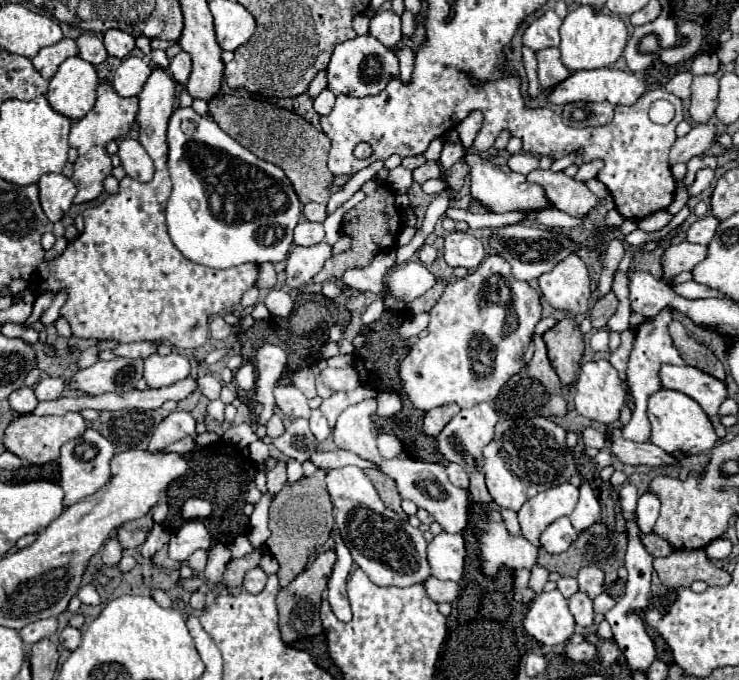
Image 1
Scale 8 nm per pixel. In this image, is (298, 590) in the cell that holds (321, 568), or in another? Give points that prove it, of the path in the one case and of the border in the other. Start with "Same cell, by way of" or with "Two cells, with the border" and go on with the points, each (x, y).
Same cell, by way of (314, 584)

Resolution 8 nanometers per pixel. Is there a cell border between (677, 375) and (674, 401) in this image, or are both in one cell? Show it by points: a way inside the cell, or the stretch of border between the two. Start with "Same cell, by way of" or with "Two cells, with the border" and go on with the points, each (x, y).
Two cells, with the border (662, 387), (683, 392), (689, 398), (693, 398), (709, 415), (711, 422), (714, 424), (715, 432), (720, 439)

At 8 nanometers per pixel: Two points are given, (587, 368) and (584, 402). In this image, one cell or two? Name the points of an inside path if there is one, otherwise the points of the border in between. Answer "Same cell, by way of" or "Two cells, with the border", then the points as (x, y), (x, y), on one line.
Same cell, by way of (594, 389)

